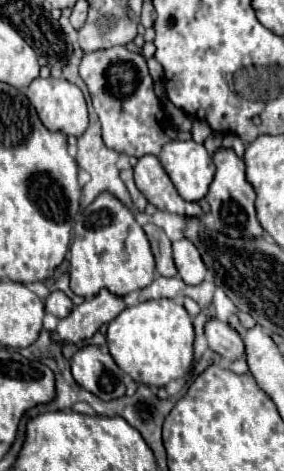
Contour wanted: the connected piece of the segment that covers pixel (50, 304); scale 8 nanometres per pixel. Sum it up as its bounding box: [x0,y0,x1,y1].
[45,290,73,318]

